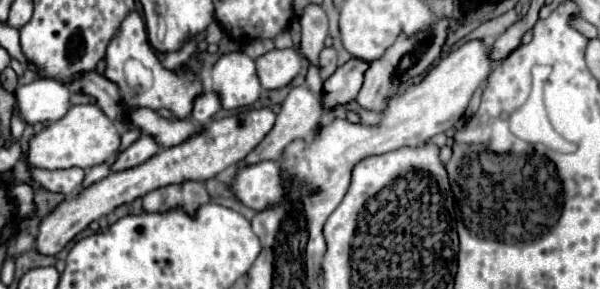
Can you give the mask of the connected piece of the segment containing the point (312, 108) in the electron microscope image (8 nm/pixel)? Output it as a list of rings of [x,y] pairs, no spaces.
[[[293,87],[291,93],[287,95],[287,99],[281,105],[281,111],[277,113],[275,125],[269,131],[269,135],[265,135],[265,139],[245,157],[245,163],[259,163],[259,161],[277,161],[283,155],[283,149],[295,141],[295,139],[309,139],[313,137],[317,125],[323,121],[323,105],[321,99],[317,95],[313,95],[307,87]]]

